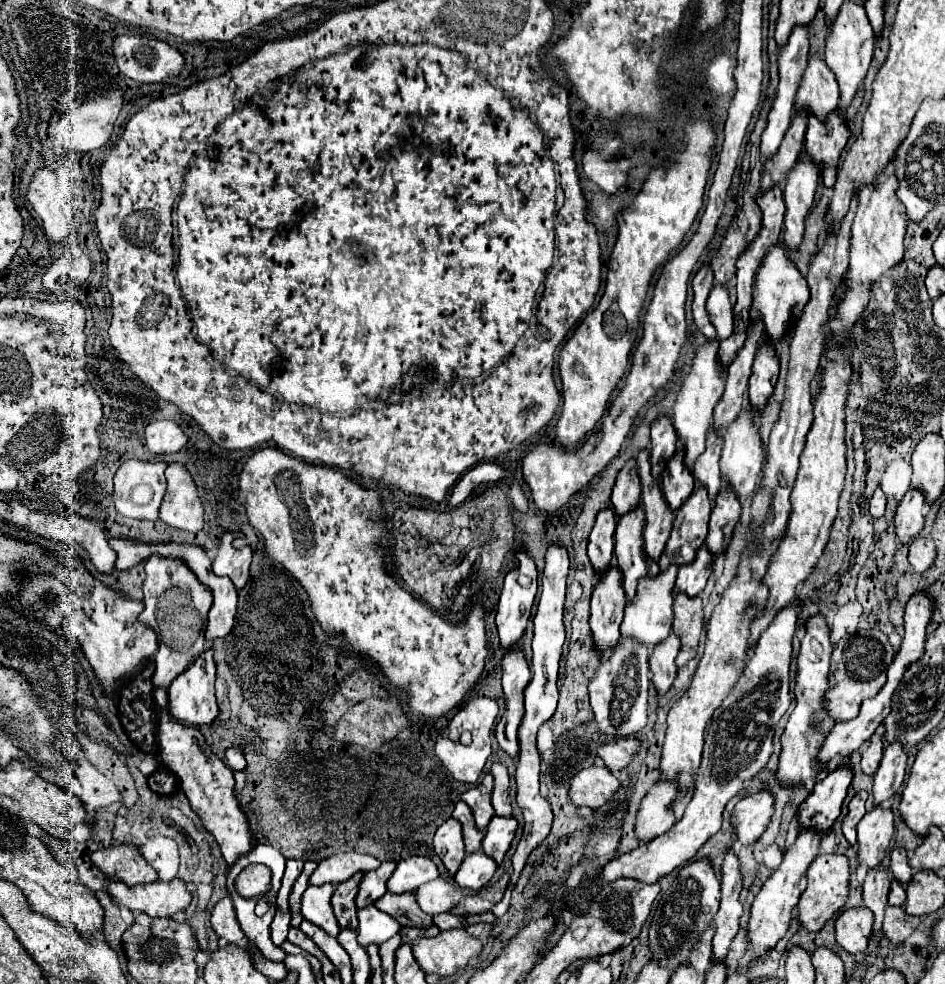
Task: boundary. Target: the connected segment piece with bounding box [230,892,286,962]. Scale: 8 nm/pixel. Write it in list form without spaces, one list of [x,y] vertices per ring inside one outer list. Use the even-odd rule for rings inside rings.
[[[230,892],[230,898],[236,908],[236,918],[240,922],[240,928],[244,930],[246,938],[258,946],[258,950],[272,962],[282,962],[286,958],[286,952],[270,940],[270,922],[274,918],[274,908],[268,910],[264,916],[256,916],[254,908],[258,904],[258,898],[246,900],[238,896],[236,892]]]

